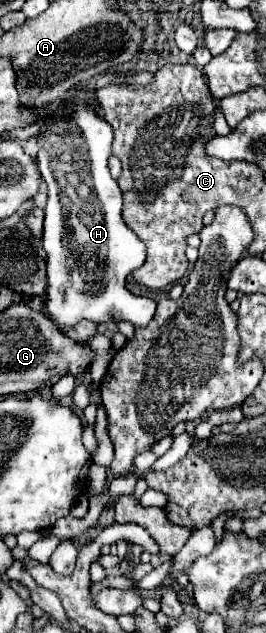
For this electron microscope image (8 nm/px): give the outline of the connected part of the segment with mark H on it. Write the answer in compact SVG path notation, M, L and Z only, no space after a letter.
M72 88L70 104L62 108L66 116L54 116L48 124L42 126L38 136L38 168L48 184L48 202L46 202L46 220L42 246L48 252L48 280L50 288L46 290L46 314L56 322L60 330L74 326L80 320L90 322L108 322L108 320L126 320L134 326L148 326L156 314L156 302L142 296L132 296L126 288L126 276L140 268L146 258L144 242L124 224L122 220L122 190L116 180L110 176L108 158L112 154L112 130L86 102L88 90Z

